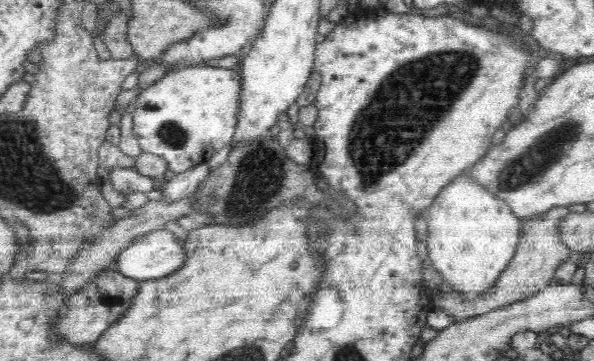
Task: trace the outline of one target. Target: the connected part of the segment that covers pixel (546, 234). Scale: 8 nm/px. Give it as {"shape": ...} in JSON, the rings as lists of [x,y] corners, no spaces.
{"shape":[[[554,206],[548,213],[544,213],[546,217],[542,221],[524,222],[514,258],[508,263],[508,267],[502,275],[498,277],[493,289],[488,291],[484,297],[478,298],[476,302],[458,301],[458,294],[444,292],[436,299],[431,296],[432,306],[458,316],[458,322],[464,322],[508,305],[516,306],[524,299],[532,297],[533,293],[545,289],[553,281],[554,273],[560,263],[569,259],[569,255],[572,253],[571,249],[564,246],[559,238],[559,221],[569,213],[567,206]]]}

